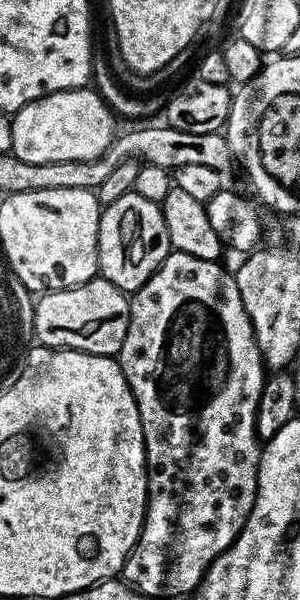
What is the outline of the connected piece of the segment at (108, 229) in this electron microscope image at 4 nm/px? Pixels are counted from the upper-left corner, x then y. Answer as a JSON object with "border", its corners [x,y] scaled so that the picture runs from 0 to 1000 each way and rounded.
{"border":[[[437,315],[413,328],[387,328],[387,335],[337,347],[327,362],[327,450],[337,463],[387,475],[403,485],[423,488],[460,485],[513,460],[513,450],[567,427],[570,417],[560,375],[547,375],[530,340],[467,328]]]}

